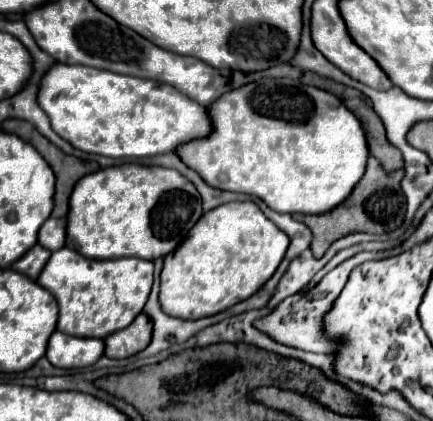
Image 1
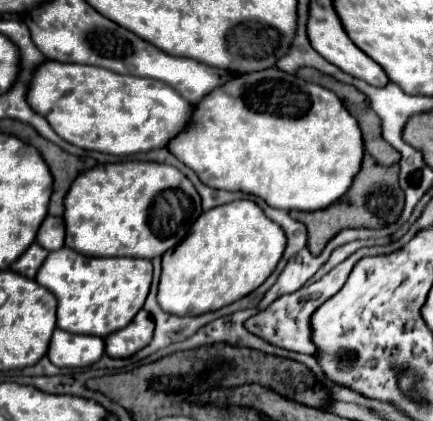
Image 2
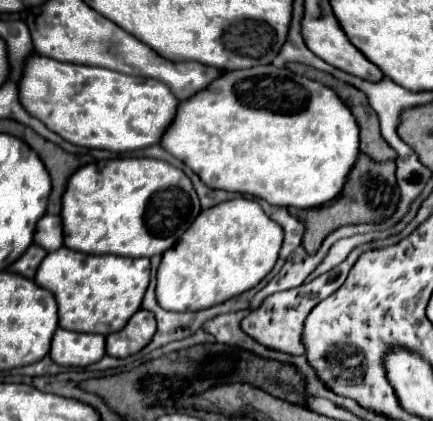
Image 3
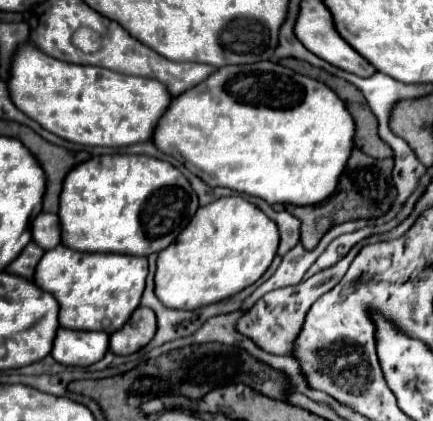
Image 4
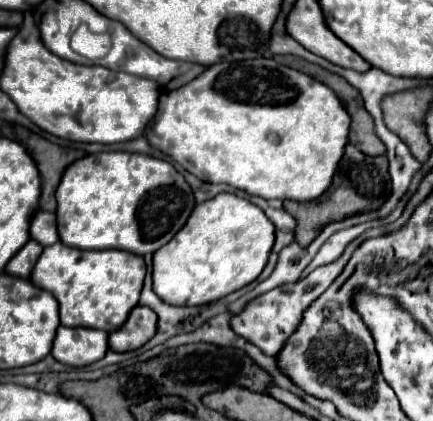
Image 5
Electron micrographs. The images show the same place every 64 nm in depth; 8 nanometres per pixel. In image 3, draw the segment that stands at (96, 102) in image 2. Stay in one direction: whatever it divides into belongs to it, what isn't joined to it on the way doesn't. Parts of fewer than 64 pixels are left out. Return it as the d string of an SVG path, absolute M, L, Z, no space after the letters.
M32 54L26 60L24 76L20 80L20 102L32 116L42 120L60 138L76 146L100 148L116 154L134 152L134 150L160 144L160 136L164 136L164 132L168 130L168 124L172 124L172 120L176 118L176 108L180 106L180 100L176 100L170 88L160 80L128 76L108 68L56 62L40 54Z

